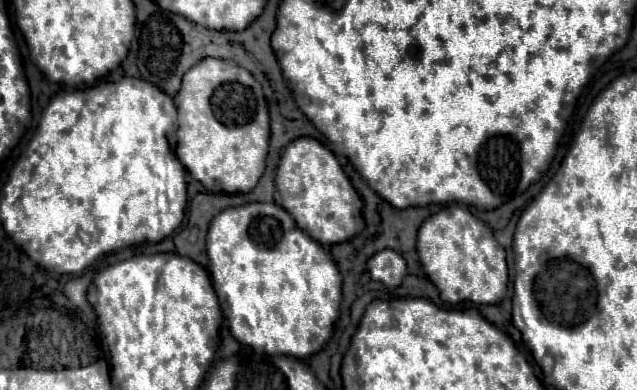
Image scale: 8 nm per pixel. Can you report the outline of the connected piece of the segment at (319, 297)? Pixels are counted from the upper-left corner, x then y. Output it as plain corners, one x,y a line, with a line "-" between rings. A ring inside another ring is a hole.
254,202
220,212
208,230
206,250
210,258
212,284
232,336
246,346
260,346
268,354
306,358
322,350
333,334
342,300
342,276
324,248
296,228
292,216
282,206

